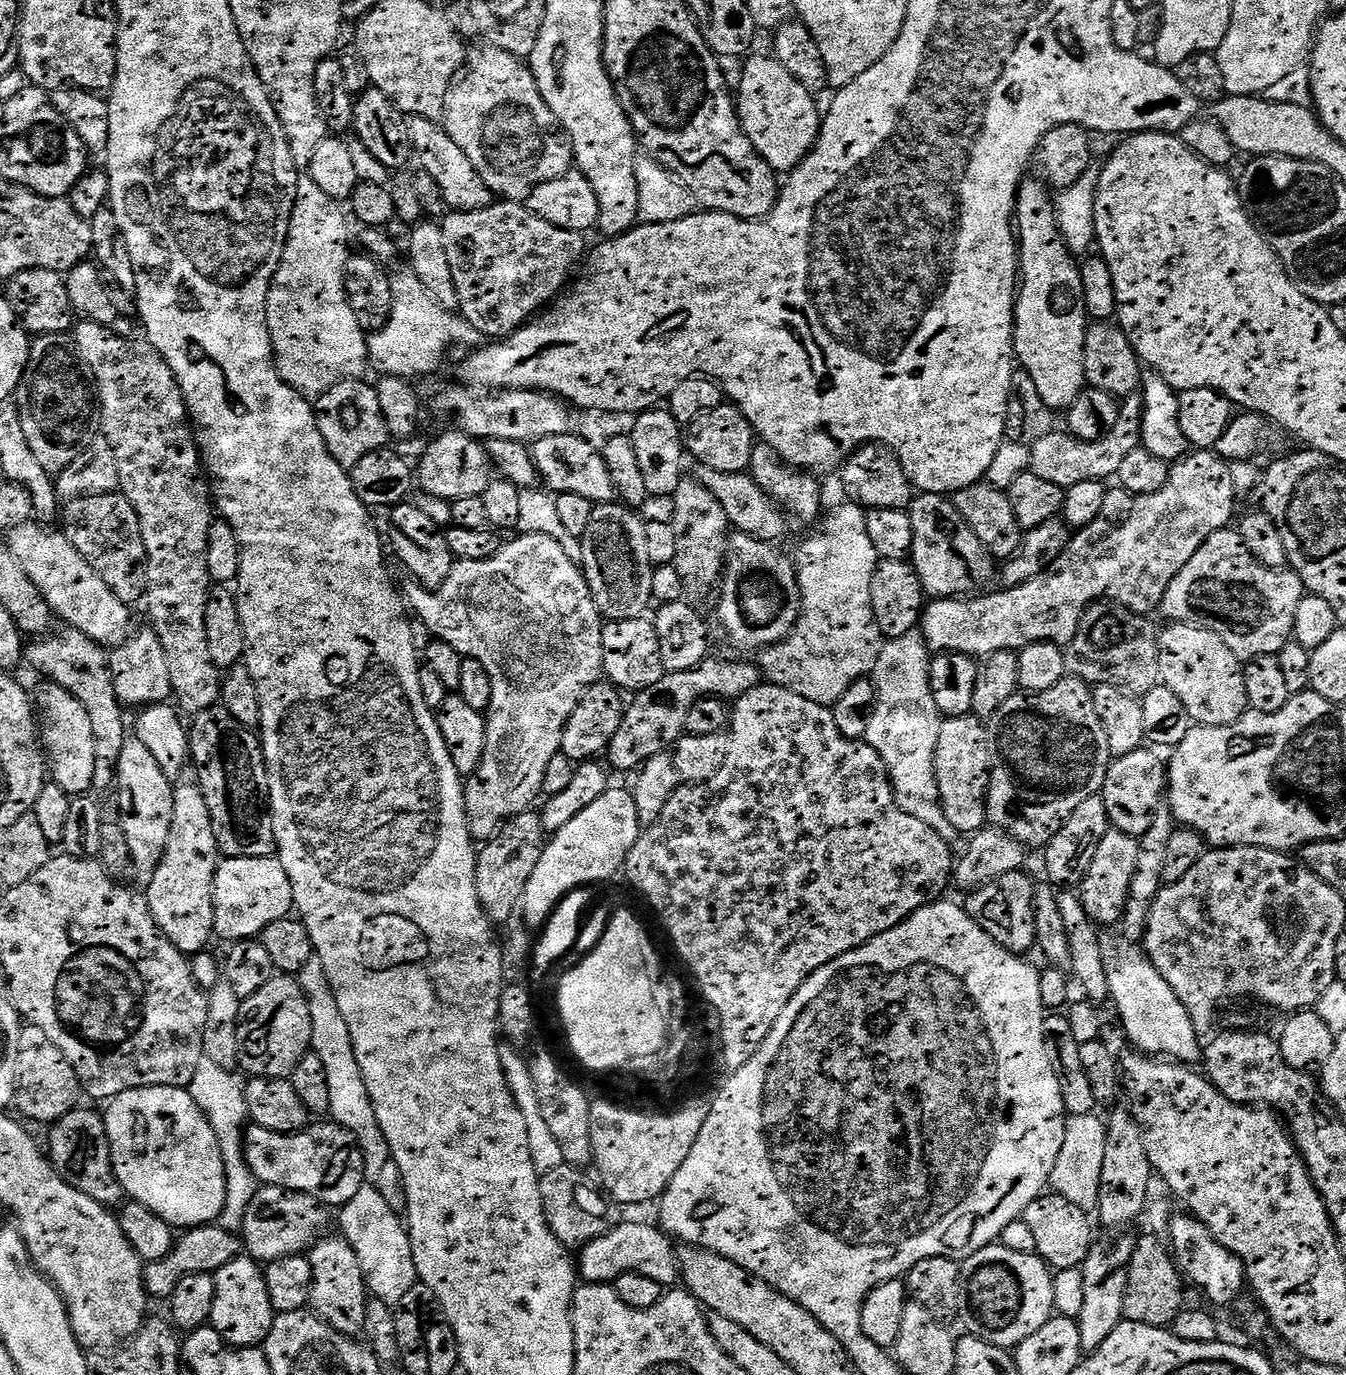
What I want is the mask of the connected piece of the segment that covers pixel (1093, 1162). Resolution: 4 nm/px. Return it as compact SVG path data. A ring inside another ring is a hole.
M1074 1115L1065 1119L1066 1134L1062 1150L1051 1172L1049 1189L1057 1196L1066 1198L1072 1205L1092 1212L1099 1207L1102 1163L1105 1162L1107 1125L1099 1115Z

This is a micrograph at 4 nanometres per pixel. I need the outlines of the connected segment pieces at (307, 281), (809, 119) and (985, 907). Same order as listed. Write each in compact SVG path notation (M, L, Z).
M304 174L296 182L296 204L292 208L290 218L290 230L288 231L288 245L284 247L284 257L278 266L276 276L272 279L272 289L267 295L267 326L271 336L273 359L276 361L277 372L293 391L306 398L319 398L336 385L361 381L370 368L368 359L368 342L366 333L358 326L358 318L354 318L354 310L350 310L350 302L345 290L345 266L350 255L348 249L348 224L344 221L344 216L339 212L337 205L314 182L310 174Z
M771 55L755 56L743 61L744 69L740 72L740 96L738 92L735 97L740 124L750 138L754 150L758 150L760 157L771 166L773 172L791 174L816 147L816 140L820 137L822 112L821 109L816 109L817 97L808 92L806 86L802 86L802 82L798 82L798 78L794 78L790 70L786 70L786 66L782 66Z
M1021 870L1003 874L975 894L969 895L966 903L966 910L974 923L982 926L982 930L986 930L986 934L990 934L990 938L994 938L994 942L1001 944L1007 952L1017 954L1025 954L1037 947L1034 887L1026 873Z

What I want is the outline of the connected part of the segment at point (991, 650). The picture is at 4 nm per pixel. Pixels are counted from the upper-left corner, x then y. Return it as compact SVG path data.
M1204 450L1197 454L1189 455L1179 461L1175 470L1169 471L1166 486L1162 486L1162 490L1158 490L1153 496L1131 496L1123 488L1113 487L1112 492L1109 491L1102 502L1102 510L1098 510L1098 518L1094 518L1092 524L1087 524L1083 530L1077 531L1075 535L1068 541L1068 549L1061 554L1054 564L1051 564L1045 572L1038 574L1030 582L1020 584L1016 588L1007 590L999 590L993 596L984 596L988 594L980 594L975 598L932 598L925 603L924 611L921 615L918 625L919 631L924 637L924 643L928 645L933 653L941 652L961 652L973 658L992 657L999 652L1019 653L1020 649L1030 646L1031 644L1058 644L1067 646L1076 639L1076 631L1080 625L1080 619L1084 617L1084 611L1091 608L1094 602L1108 601L1115 602L1128 608L1137 614L1147 614L1146 612L1155 613L1160 607L1162 598L1166 594L1166 590L1170 586L1170 582L1174 582L1174 578L1178 578L1178 574L1182 570L1182 566L1186 566L1186 562L1190 562L1190 558L1194 558L1194 554L1202 546L1202 542L1206 542L1206 538L1210 538L1210 534L1221 532L1229 527L1233 522L1232 515L1236 512L1236 480L1232 477L1229 461L1222 459L1216 455L1215 451Z

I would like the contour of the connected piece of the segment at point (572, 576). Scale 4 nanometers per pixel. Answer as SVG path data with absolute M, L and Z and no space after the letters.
M530 533L528 535L517 535L517 540L512 540L503 545L500 551L491 560L474 560L471 562L460 562L453 567L452 573L444 579L443 584L434 591L419 590L412 596L412 604L416 607L418 615L424 619L424 624L433 632L437 641L449 644L454 651L459 652L461 657L469 660L477 660L486 670L492 687L492 701L486 713L484 722L484 753L480 759L480 766L475 776L467 781L464 790L464 809L466 810L468 825L473 839L478 842L486 842L512 817L529 811L533 807L536 795L541 795L544 786L544 777L541 775L545 763L561 755L560 743L566 722L570 714L582 702L582 698L591 689L601 683L604 671L604 626L600 611L596 608L594 598L588 589L588 583L584 580L583 571L578 567L577 561L572 560L564 553L565 545L552 537Z

